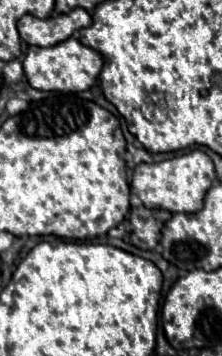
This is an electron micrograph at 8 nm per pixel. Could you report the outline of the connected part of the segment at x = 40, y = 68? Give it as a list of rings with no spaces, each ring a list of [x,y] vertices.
[[[70,37],[52,47],[28,47],[22,65],[24,65],[26,79],[34,89],[78,93],[78,91],[86,91],[88,87],[94,85],[94,81],[102,69],[102,57],[94,49],[82,45],[76,37]]]

